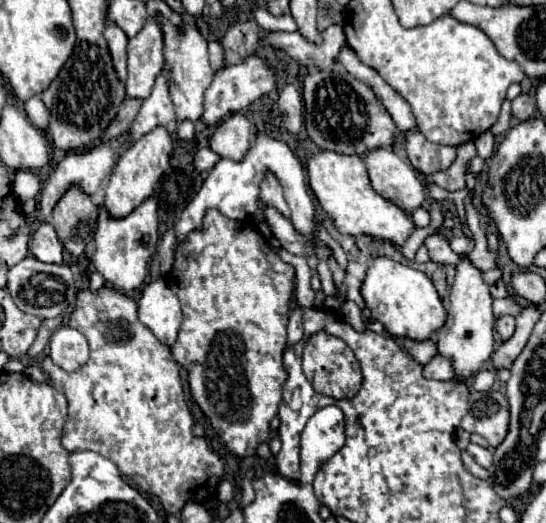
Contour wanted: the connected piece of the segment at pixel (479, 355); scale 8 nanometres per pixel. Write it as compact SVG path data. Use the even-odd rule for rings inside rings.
M463 259L457 265L457 275L449 299L451 307L445 325L437 333L437 349L439 355L451 361L455 381L465 383L479 371L481 363L485 363L493 355L493 323L495 323L491 311L493 297L489 293L489 287L483 283L481 271L475 269L467 259Z

